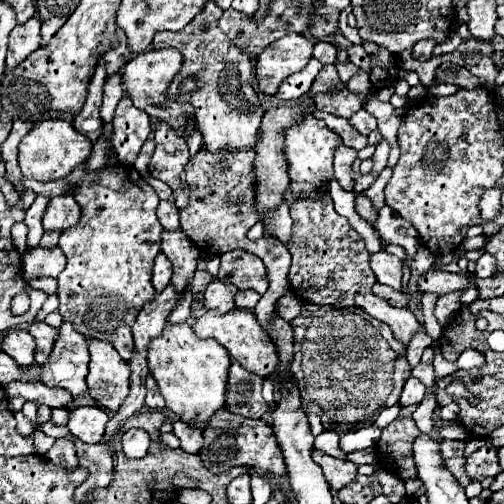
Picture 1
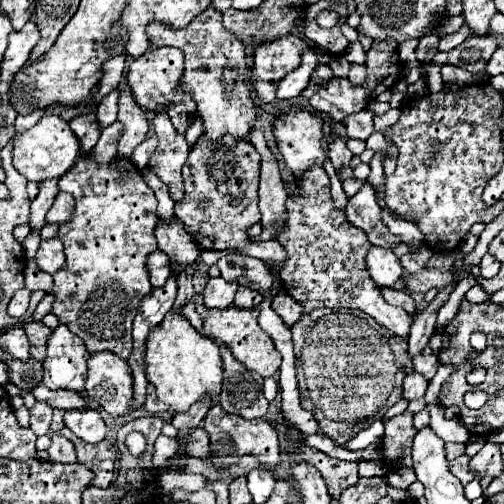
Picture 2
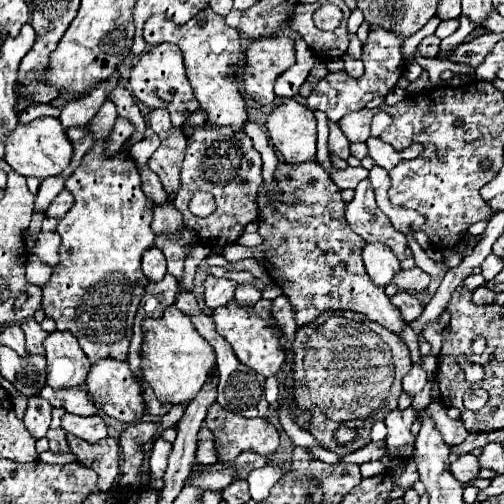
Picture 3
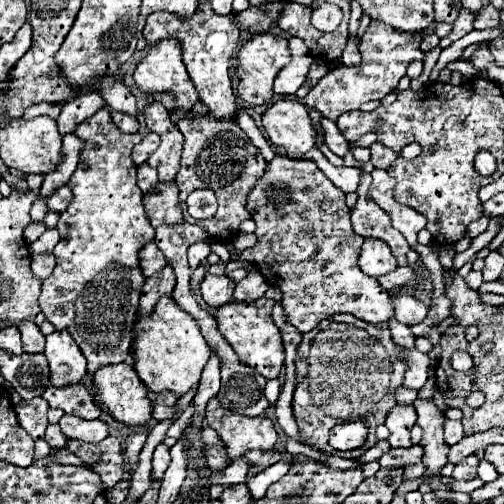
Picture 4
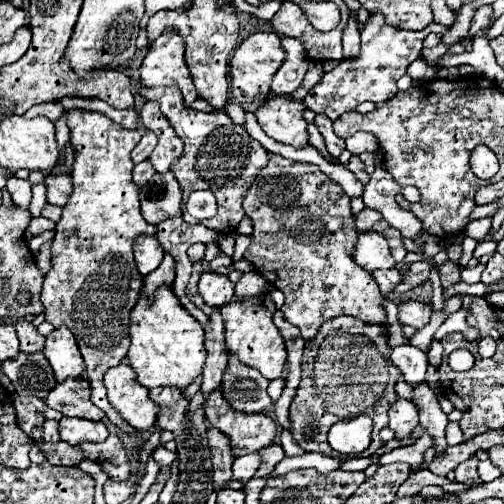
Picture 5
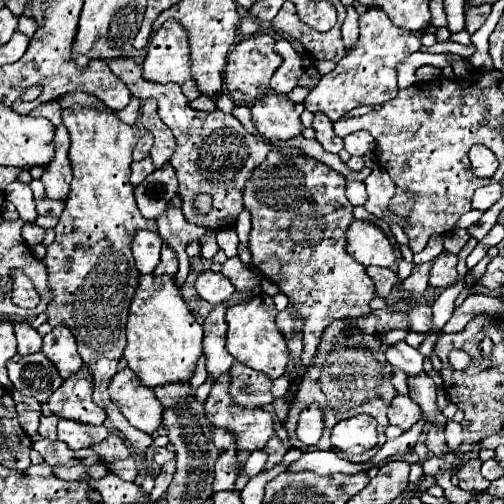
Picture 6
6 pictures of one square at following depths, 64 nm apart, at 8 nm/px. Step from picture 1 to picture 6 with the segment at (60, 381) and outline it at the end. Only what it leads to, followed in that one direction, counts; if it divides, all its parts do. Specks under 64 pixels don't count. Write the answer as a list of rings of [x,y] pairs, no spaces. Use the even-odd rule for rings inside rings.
[[[60,324],[50,334],[44,336],[44,348],[42,352],[52,360],[62,380],[72,376],[76,370],[82,368],[82,358],[76,348],[76,340],[72,332]]]

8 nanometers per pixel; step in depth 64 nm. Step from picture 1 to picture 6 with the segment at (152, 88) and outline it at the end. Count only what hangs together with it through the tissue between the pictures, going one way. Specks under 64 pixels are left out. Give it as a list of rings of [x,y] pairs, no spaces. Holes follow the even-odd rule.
[[[168,20],[162,24],[162,28],[152,36],[150,40],[150,46],[148,46],[148,54],[142,62],[142,76],[150,82],[156,82],[156,84],[168,84],[168,82],[176,82],[180,84],[182,92],[186,98],[190,98],[188,102],[196,100],[200,96],[198,88],[196,88],[196,82],[190,74],[190,60],[188,60],[188,36],[186,36],[186,30],[176,22],[176,20]]]

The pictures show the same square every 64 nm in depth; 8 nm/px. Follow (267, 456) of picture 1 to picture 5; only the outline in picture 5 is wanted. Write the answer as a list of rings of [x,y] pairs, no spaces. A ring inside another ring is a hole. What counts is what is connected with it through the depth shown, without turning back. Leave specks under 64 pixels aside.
[[[216,390],[204,402],[206,420],[210,426],[218,428],[224,436],[228,436],[232,446],[232,456],[244,456],[258,452],[274,442],[276,424],[266,414],[244,414],[232,410],[222,392]]]

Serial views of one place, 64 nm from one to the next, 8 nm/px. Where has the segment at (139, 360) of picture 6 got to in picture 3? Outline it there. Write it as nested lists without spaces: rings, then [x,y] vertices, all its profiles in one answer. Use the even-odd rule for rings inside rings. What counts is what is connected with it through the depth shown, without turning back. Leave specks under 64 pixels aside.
[[[170,306],[164,310],[164,316],[160,320],[146,318],[144,320],[144,342],[142,342],[142,374],[144,380],[150,384],[158,400],[168,400],[170,404],[188,404],[200,388],[208,382],[208,378],[216,370],[216,354],[214,348],[196,332],[194,324],[188,320],[186,314],[182,314],[176,306]]]

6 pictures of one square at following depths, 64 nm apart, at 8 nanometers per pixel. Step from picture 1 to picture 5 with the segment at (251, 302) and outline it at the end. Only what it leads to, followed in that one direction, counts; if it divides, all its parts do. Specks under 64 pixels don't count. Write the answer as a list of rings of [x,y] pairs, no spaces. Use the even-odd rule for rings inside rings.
[[[256,270],[242,274],[242,278],[236,282],[236,296],[244,300],[260,294],[266,294],[266,280]]]

